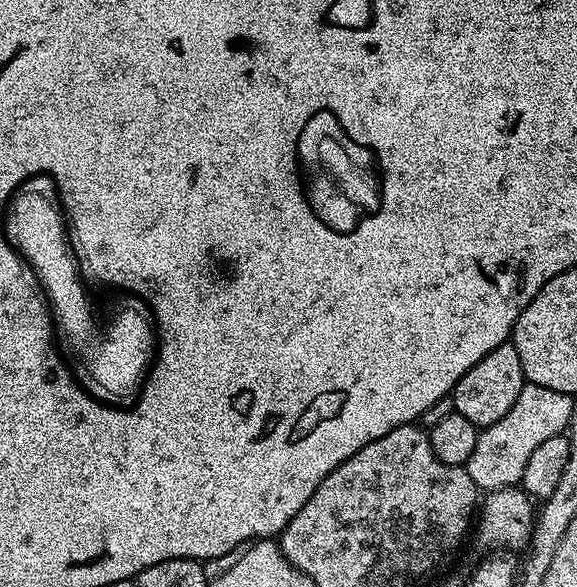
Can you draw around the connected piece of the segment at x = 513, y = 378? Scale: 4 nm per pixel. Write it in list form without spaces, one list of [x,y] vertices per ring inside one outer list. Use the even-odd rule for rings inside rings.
[[[512,343],[500,345],[495,347],[495,351],[483,355],[483,359],[479,359],[479,363],[475,363],[475,367],[471,367],[463,379],[459,379],[451,394],[452,408],[463,415],[463,419],[471,419],[471,423],[478,427],[499,423],[499,419],[503,419],[503,415],[515,407],[515,399],[519,399],[519,391],[523,391],[526,383],[523,363],[519,363],[519,351],[515,351]]]

